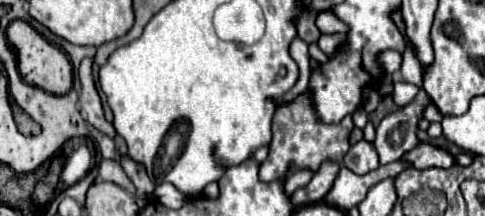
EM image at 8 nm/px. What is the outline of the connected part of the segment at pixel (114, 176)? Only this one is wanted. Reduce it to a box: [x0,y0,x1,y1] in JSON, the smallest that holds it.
[98,160,134,194]

